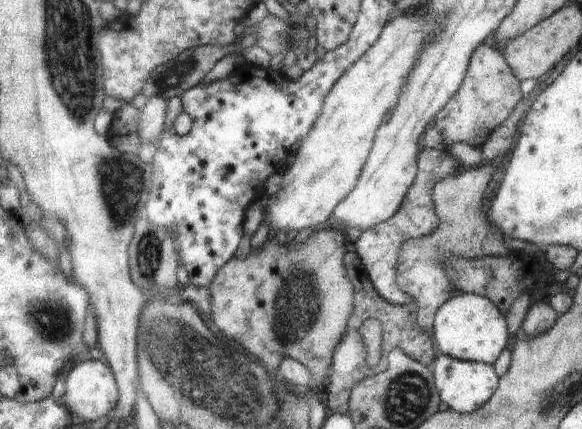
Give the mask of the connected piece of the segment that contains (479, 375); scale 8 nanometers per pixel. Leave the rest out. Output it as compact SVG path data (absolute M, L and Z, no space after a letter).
M437 352L437 357L433 362L432 371L434 372L436 387L440 387L440 399L444 403L460 413L472 413L478 407L482 407L496 391L498 377L494 373L492 365L484 365L481 362L470 362L467 360L456 360Z

